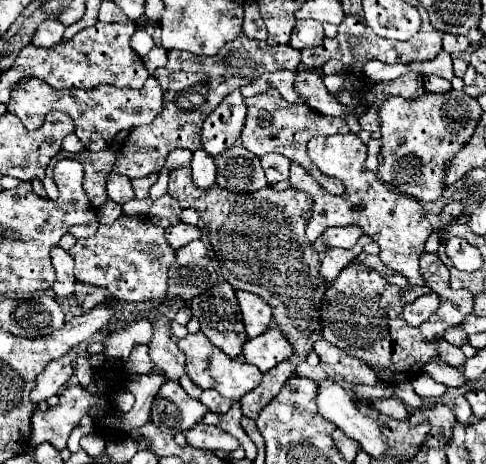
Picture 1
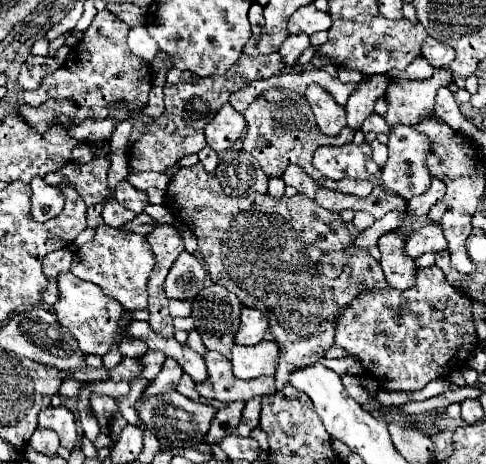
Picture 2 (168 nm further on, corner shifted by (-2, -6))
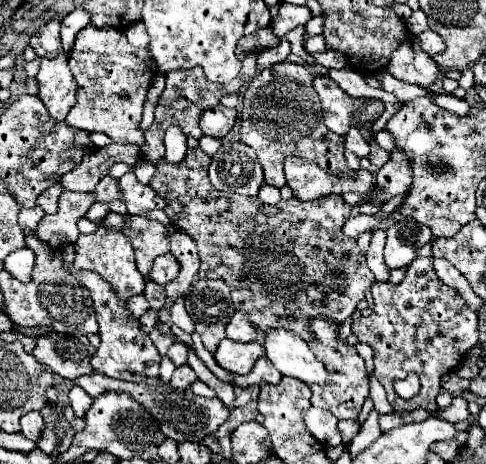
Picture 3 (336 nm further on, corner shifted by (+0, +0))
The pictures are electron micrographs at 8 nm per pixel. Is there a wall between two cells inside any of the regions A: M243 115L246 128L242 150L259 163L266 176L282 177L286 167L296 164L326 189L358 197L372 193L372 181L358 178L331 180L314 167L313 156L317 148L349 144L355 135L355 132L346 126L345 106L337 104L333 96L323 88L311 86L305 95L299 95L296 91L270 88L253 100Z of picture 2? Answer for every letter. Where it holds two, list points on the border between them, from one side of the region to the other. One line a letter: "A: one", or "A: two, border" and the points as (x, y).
A: two, border (305, 95), (314, 121), (323, 133), (337, 135), (346, 126)

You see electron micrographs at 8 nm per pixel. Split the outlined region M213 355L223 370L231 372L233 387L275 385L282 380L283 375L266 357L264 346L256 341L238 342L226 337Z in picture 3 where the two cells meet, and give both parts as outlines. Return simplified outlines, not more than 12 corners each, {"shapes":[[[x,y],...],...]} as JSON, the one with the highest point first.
{"shapes":[[[227,337],[213,355],[223,370],[249,374],[262,344]],[[262,357],[249,374],[231,373],[233,387],[279,384],[283,375]]]}

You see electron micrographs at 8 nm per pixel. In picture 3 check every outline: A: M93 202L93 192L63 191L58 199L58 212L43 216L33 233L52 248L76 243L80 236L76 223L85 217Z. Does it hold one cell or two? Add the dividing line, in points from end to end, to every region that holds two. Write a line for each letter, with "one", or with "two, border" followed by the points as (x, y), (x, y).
A: one

